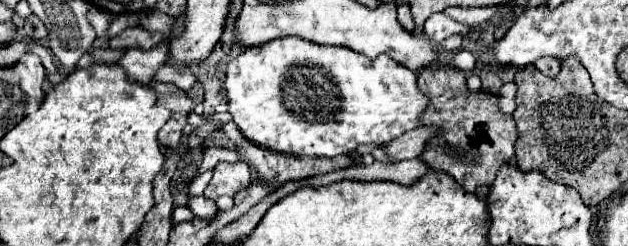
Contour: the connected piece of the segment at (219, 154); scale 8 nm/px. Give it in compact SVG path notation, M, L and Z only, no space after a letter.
M210 147L204 151L204 159L200 163L200 167L196 169L194 175L206 171L206 169L214 169L220 161L240 161L238 153L234 149L224 149L224 147Z

